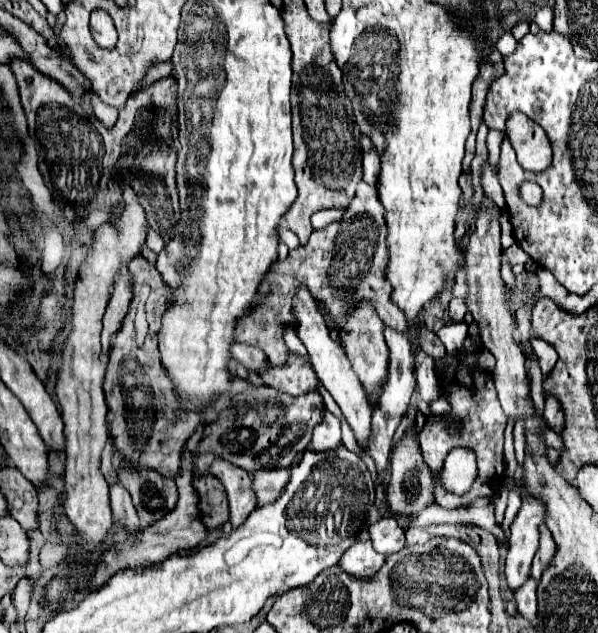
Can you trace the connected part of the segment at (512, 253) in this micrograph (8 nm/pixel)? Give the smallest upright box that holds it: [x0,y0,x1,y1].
[504,244,528,266]

